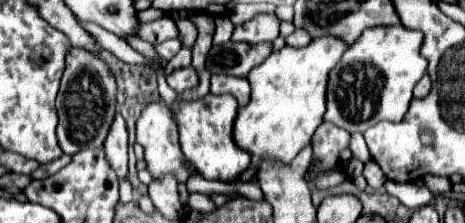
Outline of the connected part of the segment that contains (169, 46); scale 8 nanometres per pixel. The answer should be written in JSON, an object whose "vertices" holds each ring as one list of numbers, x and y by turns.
{"vertices":[[174,38,174,40,164,40,164,42,160,42,160,44,154,46,156,54,162,56,162,58,166,58,166,60,170,60,180,48,182,48,182,44,180,44,180,40,176,40,176,38]]}

